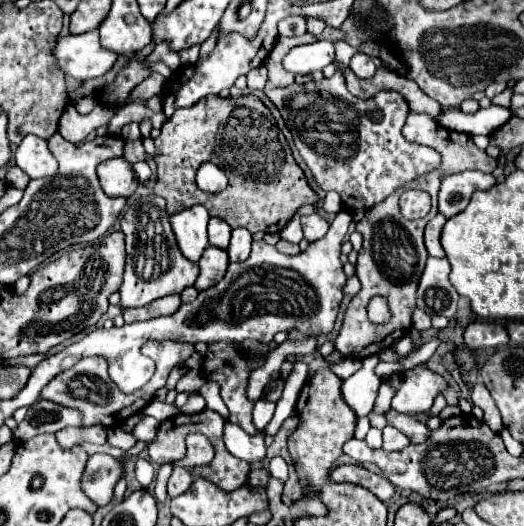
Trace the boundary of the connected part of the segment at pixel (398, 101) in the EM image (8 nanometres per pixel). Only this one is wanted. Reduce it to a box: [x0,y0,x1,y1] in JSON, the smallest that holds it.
[263,41,441,210]

